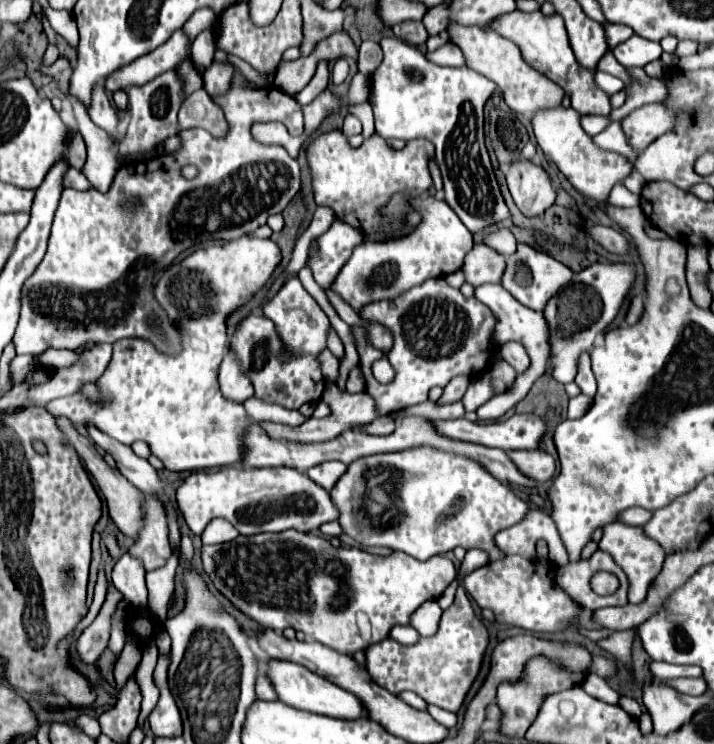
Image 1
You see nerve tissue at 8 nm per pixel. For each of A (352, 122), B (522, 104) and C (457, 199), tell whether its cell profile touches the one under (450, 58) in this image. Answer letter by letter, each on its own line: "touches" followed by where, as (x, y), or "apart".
A: apart
B: touches (461, 51)
C: touches (440, 64)

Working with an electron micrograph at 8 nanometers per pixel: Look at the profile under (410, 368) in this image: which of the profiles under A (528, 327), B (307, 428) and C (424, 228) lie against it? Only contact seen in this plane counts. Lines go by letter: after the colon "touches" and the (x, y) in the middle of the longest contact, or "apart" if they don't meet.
A: touches (493, 316)
B: touches (375, 402)
C: touches (401, 295)

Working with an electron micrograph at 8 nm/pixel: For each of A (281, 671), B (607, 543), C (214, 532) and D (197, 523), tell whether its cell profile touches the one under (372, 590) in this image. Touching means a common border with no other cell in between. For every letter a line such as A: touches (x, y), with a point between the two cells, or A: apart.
A: apart
B: apart
C: touches (222, 542)
D: touches (278, 532)

